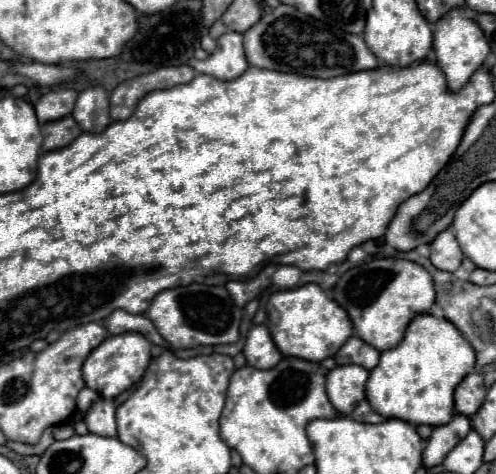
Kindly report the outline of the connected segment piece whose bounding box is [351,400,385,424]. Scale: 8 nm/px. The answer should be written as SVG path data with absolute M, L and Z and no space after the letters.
M363 400L363 402L357 404L357 408L351 412L351 418L353 418L353 420L359 420L359 422L371 422L371 424L377 424L377 422L383 422L383 420L385 420L383 416L379 416L379 414L369 406L367 400Z

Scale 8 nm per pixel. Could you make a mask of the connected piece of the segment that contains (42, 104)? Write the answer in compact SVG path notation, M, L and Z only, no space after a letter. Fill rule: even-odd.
M59 88L43 94L35 104L39 122L45 124L47 120L59 120L63 116L69 116L73 112L75 100L77 100L77 92L73 88Z

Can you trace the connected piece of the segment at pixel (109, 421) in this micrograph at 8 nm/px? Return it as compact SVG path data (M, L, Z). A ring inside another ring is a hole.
M99 398L95 400L83 416L89 432L99 436L117 436L115 428L115 402Z

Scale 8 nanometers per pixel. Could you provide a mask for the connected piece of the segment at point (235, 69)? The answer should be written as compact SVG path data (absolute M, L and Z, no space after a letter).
M225 32L217 40L217 50L207 60L191 58L186 64L201 74L219 76L219 80L235 80L235 76L241 76L249 68L243 56L243 34Z

